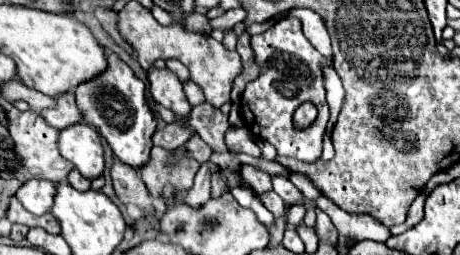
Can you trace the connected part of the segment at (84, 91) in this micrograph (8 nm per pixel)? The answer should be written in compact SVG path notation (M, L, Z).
M109 53L105 73L95 75L95 79L89 79L87 83L79 83L79 89L75 89L75 101L79 111L83 111L83 121L93 125L97 133L107 139L115 157L135 169L149 161L151 135L157 123L153 111L145 103L145 83L137 79L133 69L123 63L117 53Z

